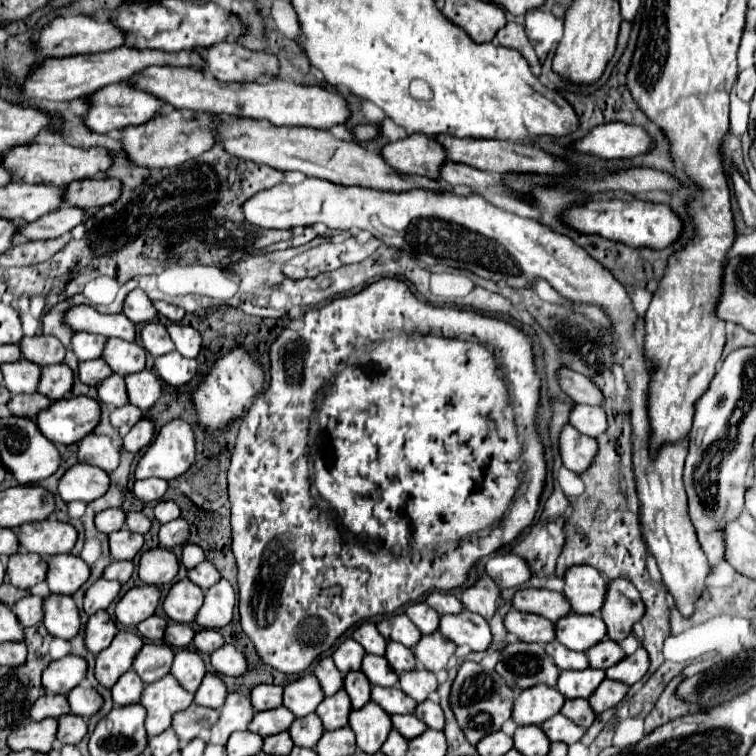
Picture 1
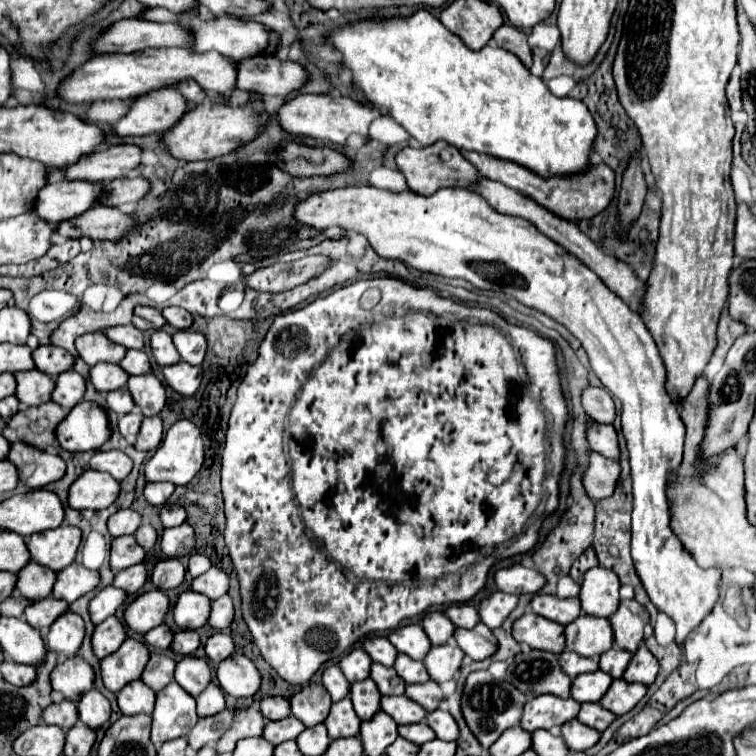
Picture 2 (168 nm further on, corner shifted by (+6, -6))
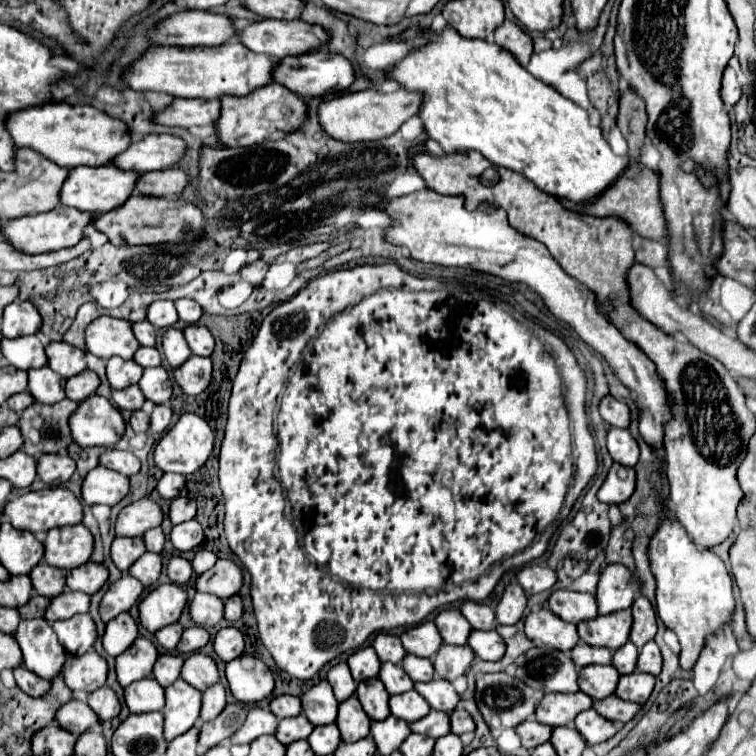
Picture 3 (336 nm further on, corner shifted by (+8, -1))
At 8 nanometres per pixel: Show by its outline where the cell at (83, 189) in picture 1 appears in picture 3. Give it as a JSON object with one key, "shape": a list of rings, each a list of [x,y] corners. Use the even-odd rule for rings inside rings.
{"shape":[[[167,168],[167,170],[139,174],[135,192],[143,196],[157,196],[157,198],[173,200],[183,190],[185,184],[187,184],[187,174],[183,170]]]}

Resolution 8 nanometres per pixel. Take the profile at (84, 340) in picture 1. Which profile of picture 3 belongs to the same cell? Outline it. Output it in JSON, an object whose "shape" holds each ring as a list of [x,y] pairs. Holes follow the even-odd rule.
{"shape":[[[101,316],[85,330],[85,344],[87,352],[99,356],[99,358],[111,358],[121,356],[123,360],[131,360],[135,350],[139,348],[139,342],[133,338],[133,332],[129,330],[131,322]]]}

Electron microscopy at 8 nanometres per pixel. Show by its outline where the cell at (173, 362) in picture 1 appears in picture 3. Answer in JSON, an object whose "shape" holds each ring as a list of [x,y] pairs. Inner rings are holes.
{"shape":[[[191,356],[185,364],[173,370],[175,382],[189,396],[201,394],[211,382],[211,360],[203,356]]]}

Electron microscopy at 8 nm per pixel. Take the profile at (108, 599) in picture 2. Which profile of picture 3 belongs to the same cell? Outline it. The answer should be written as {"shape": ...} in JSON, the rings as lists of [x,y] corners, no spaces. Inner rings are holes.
{"shape":[[[123,574],[117,582],[113,582],[109,586],[109,590],[103,594],[101,602],[99,602],[99,614],[103,622],[109,622],[111,618],[115,618],[121,612],[127,612],[141,596],[143,586],[141,582],[137,582],[133,576]]]}

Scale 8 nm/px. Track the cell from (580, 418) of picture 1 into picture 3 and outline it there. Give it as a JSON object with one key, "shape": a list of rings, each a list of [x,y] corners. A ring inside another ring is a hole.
{"shape":[[[611,428],[607,432],[607,450],[615,462],[623,466],[635,466],[639,458],[639,446],[635,438],[621,428]]]}

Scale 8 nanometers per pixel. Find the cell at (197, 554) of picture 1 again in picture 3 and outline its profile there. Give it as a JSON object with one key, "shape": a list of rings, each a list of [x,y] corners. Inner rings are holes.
{"shape":[[[199,550],[197,554],[195,554],[195,558],[193,558],[193,570],[197,572],[197,574],[203,574],[205,570],[209,570],[209,568],[213,568],[213,564],[217,562],[217,556],[213,554],[213,552],[209,552],[209,550]]]}

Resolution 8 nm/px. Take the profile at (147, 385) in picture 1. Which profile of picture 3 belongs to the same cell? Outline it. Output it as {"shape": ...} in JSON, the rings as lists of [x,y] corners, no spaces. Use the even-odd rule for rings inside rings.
{"shape":[[[163,366],[157,368],[145,368],[143,376],[139,380],[139,388],[147,400],[153,404],[165,404],[171,398],[171,382],[169,374]]]}

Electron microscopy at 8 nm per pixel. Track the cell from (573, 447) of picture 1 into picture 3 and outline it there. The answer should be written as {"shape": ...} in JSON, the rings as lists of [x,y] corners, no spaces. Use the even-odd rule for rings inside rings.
{"shape":[[[613,462],[605,482],[597,492],[597,498],[605,504],[621,504],[625,502],[625,498],[629,498],[629,494],[633,494],[633,488],[635,488],[635,470],[629,466],[621,466],[619,462]]]}

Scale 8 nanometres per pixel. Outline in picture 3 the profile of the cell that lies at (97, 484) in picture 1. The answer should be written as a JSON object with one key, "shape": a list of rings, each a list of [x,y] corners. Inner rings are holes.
{"shape":[[[95,466],[87,472],[81,484],[81,498],[85,504],[117,504],[129,492],[129,478],[109,470],[105,466]]]}

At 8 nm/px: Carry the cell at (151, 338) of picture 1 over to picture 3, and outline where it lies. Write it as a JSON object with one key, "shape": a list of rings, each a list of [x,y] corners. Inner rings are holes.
{"shape":[[[169,328],[165,334],[163,334],[163,354],[165,354],[165,360],[171,368],[177,368],[181,366],[189,356],[191,356],[191,350],[183,338],[183,332],[177,330],[177,328]]]}

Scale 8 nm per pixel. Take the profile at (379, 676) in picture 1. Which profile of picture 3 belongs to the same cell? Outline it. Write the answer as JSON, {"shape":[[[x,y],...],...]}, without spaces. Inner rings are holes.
{"shape":[[[385,662],[379,670],[379,680],[385,684],[389,694],[403,694],[413,688],[413,680],[401,670],[401,666]]]}

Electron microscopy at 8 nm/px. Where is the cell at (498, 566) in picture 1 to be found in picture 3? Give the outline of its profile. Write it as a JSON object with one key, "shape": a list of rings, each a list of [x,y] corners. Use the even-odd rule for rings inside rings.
{"shape":[[[529,564],[517,572],[517,582],[525,590],[525,594],[531,596],[531,594],[553,588],[553,584],[557,582],[557,574],[553,574],[553,570],[549,570],[549,566]]]}

